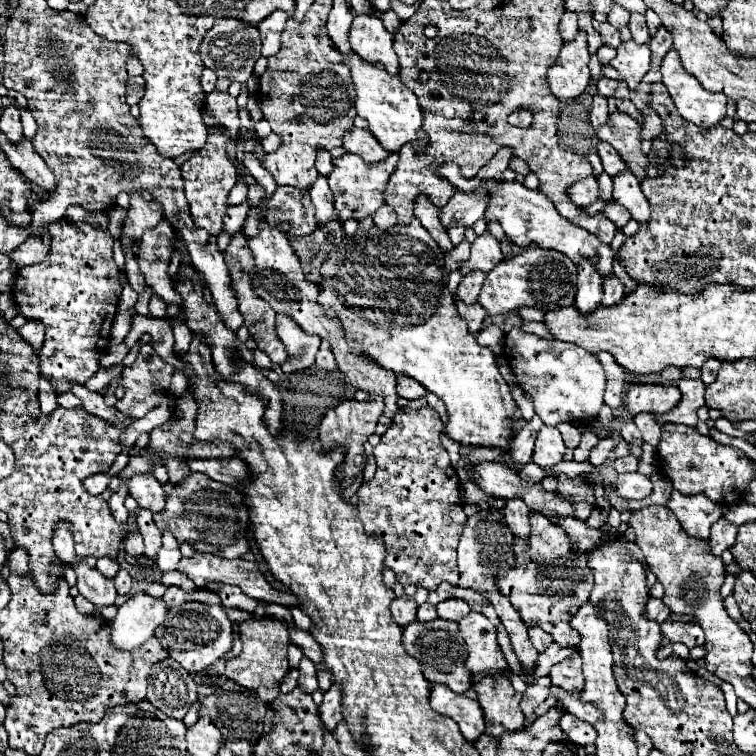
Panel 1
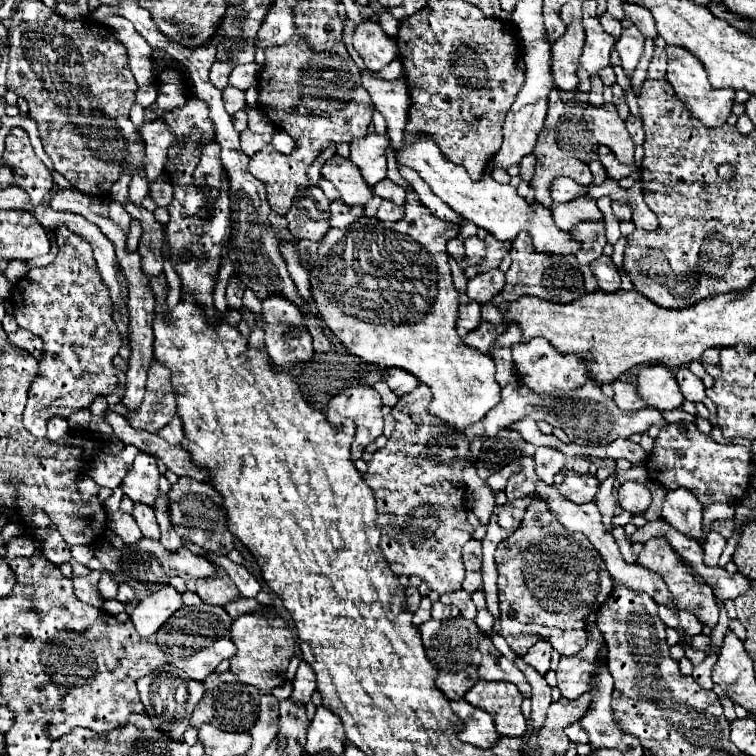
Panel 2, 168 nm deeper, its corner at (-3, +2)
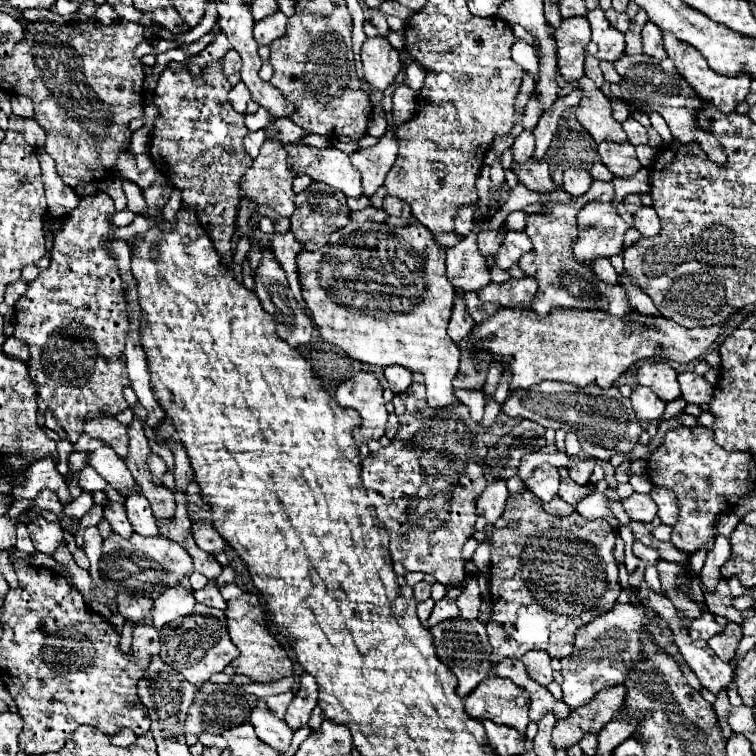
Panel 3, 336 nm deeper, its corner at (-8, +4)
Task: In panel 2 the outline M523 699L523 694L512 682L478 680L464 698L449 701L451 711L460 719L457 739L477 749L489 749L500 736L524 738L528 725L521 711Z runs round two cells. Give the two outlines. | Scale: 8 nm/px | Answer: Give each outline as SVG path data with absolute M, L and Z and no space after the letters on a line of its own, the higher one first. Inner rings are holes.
M478 680L465 694L465 701L491 714L497 733L503 737L527 735L528 725L521 711L521 691L512 682Z
M464 698L449 701L451 711L460 719L457 739L476 746L477 749L489 749L500 737L495 729L493 717L486 710L478 709Z

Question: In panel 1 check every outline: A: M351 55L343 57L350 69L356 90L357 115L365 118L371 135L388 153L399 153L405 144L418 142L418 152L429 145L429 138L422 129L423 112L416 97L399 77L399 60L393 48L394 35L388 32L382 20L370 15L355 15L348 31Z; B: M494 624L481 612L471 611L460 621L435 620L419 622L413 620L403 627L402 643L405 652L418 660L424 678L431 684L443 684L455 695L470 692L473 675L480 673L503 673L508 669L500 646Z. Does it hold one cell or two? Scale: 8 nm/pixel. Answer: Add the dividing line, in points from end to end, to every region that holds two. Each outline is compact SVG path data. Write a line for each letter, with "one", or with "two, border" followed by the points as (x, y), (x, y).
A: two, border (351, 53), (357, 54), (364, 61), (382, 66), (390, 74), (398, 75)
B: two, border (459, 621), (458, 629), (465, 641), (468, 652), (465, 665), (473, 674)

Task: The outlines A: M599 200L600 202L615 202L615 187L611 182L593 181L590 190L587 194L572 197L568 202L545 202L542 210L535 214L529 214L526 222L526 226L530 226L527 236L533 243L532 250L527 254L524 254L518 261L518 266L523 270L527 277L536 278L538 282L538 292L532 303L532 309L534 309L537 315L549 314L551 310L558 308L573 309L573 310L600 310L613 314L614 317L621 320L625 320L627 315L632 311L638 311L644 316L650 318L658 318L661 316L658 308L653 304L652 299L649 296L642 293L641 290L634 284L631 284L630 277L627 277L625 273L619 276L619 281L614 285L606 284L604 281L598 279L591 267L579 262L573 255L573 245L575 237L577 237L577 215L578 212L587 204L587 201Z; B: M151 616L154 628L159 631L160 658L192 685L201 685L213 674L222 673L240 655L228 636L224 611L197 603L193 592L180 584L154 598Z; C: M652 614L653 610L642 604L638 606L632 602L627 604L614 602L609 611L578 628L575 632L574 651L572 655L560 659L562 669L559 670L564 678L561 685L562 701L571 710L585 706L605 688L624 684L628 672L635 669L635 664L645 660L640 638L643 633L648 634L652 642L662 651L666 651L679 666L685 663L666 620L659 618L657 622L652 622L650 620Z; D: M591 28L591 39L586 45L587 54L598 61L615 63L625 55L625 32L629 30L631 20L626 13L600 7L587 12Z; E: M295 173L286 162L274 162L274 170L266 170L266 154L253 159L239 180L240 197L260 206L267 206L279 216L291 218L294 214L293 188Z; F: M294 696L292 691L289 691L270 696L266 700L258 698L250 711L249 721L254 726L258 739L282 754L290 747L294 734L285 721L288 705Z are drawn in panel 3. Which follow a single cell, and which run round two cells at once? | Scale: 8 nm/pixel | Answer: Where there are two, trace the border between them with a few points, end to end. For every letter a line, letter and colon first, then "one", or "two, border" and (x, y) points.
A: two, border (619, 280), (627, 295), (634, 309)
B: two, border (196, 602), (191, 613), (180, 616), (172, 623), (166, 623), (159, 631)
C: one
D: two, border (605, 10), (604, 14), (607, 21), (624, 33)
E: one
F: two, border (265, 700), (266, 706), (279, 718), (284, 719)

